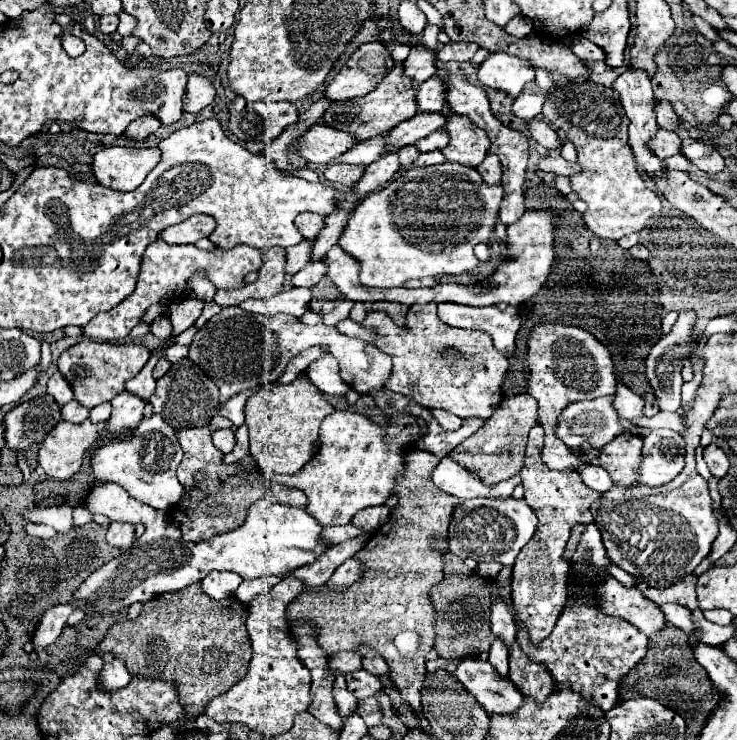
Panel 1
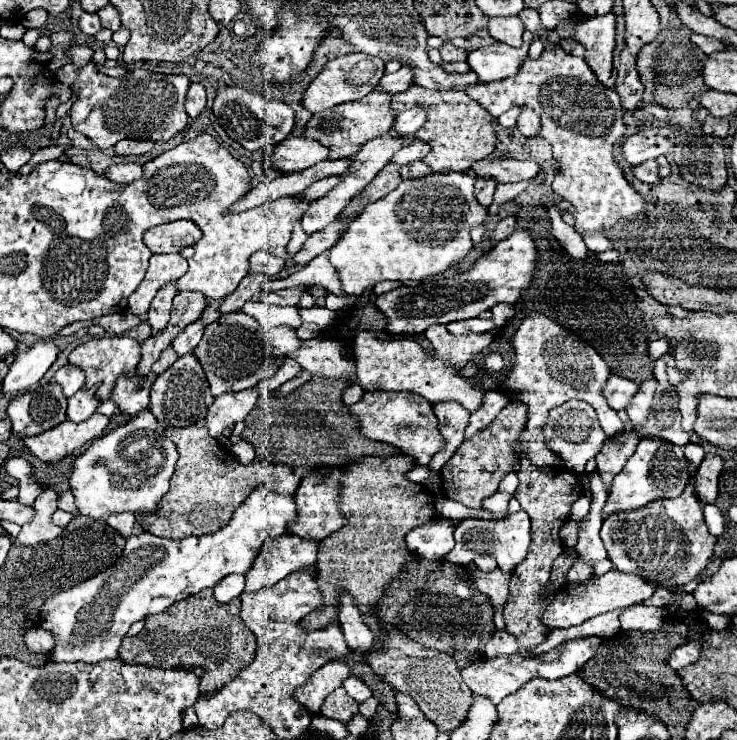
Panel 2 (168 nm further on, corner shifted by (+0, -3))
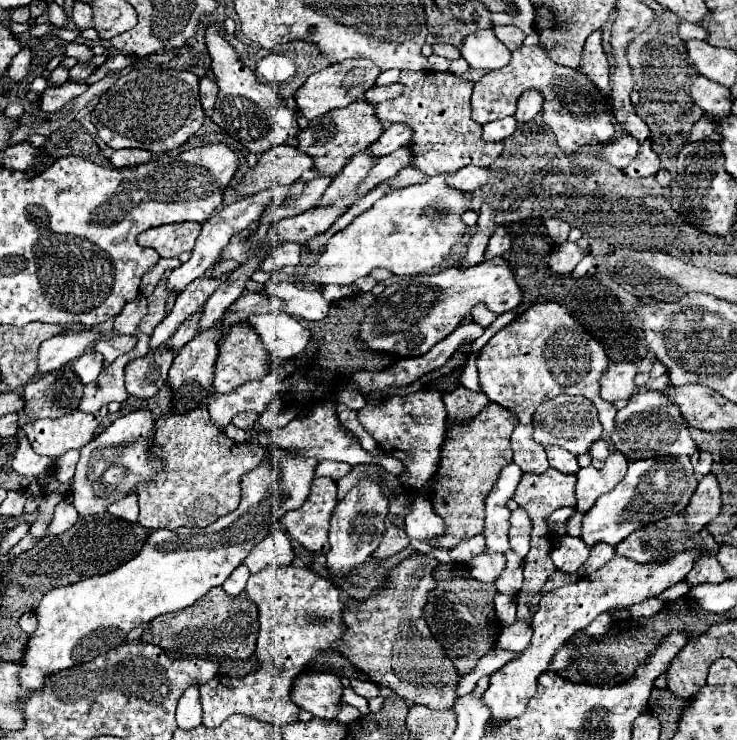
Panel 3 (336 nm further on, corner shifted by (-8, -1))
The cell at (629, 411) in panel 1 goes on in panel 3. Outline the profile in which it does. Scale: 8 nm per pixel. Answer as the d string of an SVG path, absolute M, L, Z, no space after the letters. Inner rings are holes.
M628 361L610 363L608 371L600 379L600 397L610 403L618 399L630 399L636 389L634 383L636 373L638 373L636 363L628 363Z

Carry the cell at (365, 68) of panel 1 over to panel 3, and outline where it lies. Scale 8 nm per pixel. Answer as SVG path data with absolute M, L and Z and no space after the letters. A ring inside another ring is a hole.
M346 59L346 61L340 61L340 63L326 67L322 71L316 71L308 77L308 81L296 93L298 111L306 119L314 119L318 115L328 113L330 109L346 107L354 101L360 101L360 99L364 99L364 93L370 87L374 87L380 73L382 73L380 67L374 67L374 63L370 59Z

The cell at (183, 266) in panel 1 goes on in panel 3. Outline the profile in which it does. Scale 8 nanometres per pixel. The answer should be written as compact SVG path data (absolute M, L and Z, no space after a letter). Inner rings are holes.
M282 243L280 247L274 247L268 257L262 263L262 269L266 273L274 273L284 267L296 267L300 263L300 245L298 243Z

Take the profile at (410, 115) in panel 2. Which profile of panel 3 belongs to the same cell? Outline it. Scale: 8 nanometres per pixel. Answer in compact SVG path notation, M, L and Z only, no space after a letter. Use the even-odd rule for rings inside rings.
M392 123L390 127L386 127L382 137L370 145L370 153L376 157L388 155L398 147L408 145L408 139L412 139L412 129L404 127L404 123Z

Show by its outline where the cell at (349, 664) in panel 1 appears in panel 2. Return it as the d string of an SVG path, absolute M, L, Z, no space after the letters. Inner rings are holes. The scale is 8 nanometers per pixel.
M328 661L302 687L298 687L292 693L292 697L296 697L296 701L300 705L304 705L304 709L308 709L312 715L316 715L320 711L320 705L324 703L324 699L336 687L340 687L346 677L350 677L350 667L346 663Z

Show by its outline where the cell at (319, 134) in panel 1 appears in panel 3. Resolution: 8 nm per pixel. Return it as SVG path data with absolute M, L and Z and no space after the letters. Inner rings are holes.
M278 145L268 149L258 165L250 169L242 183L236 185L236 195L254 195L274 185L292 185L306 171L312 169L312 157L304 155L298 147Z

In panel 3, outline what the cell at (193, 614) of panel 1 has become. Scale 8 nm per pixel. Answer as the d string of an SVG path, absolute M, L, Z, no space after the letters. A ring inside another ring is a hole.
M214 587L212 591L208 591L208 595L204 595L204 599L200 599L200 603L194 603L184 611L174 611L152 619L148 629L142 633L140 641L158 645L168 653L180 651L182 655L218 655L246 661L254 655L256 637L258 637L256 605L252 605L244 593L228 597L222 587Z

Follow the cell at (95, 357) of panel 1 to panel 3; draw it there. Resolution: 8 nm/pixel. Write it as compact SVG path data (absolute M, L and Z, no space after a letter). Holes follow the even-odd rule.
M114 335L112 339L98 341L94 345L94 351L104 357L104 367L108 367L116 357L132 351L136 347L136 343L138 343L138 337L134 337L134 335Z

